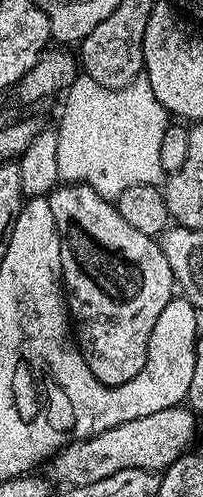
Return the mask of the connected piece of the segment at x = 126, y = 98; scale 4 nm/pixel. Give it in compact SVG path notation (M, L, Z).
M80 74L65 89L65 96L62 121L56 124L56 166L63 181L87 184L107 198L116 198L128 186L163 183L160 141L168 126L168 113L147 80L139 78L122 88L105 88Z

